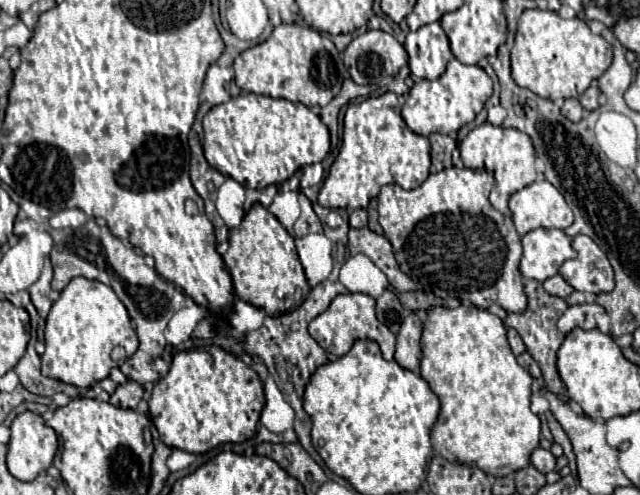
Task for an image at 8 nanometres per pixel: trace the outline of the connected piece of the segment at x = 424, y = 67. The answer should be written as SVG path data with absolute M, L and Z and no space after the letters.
M439 21L411 31L405 39L411 73L419 79L437 79L453 59L449 39Z

